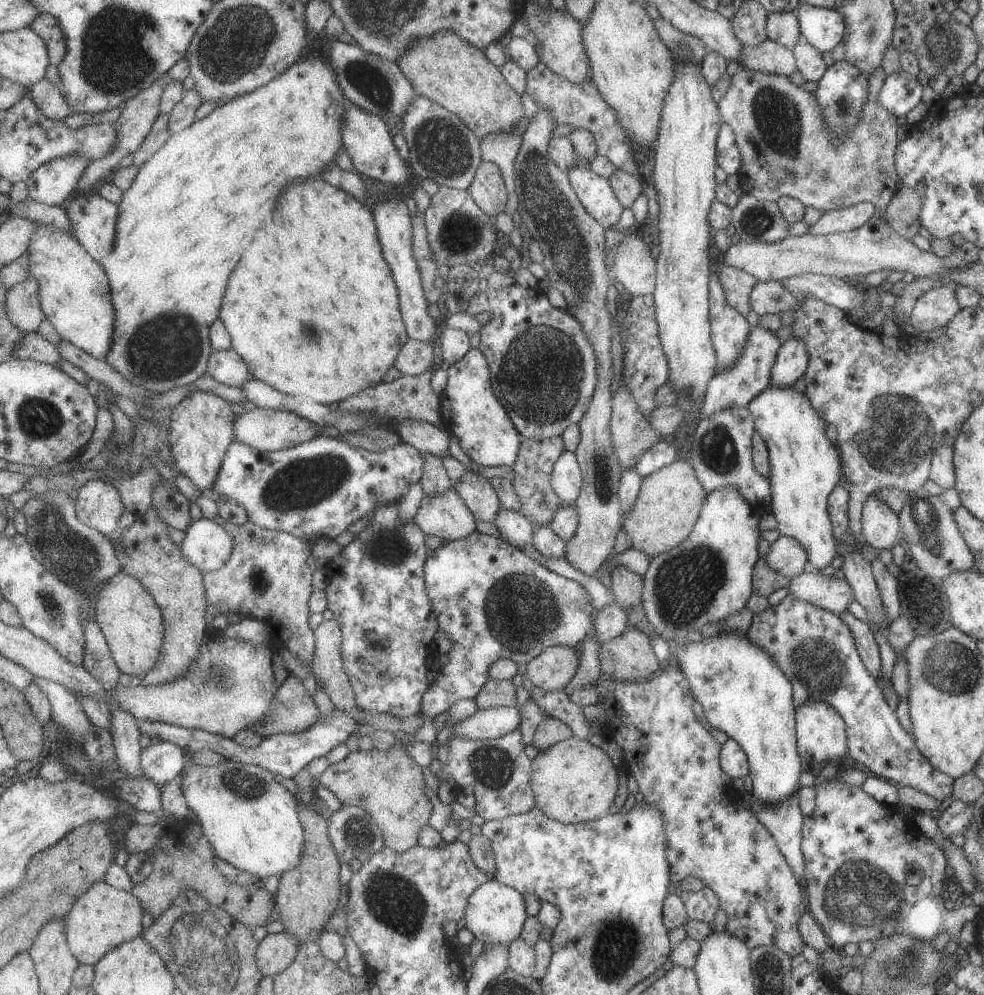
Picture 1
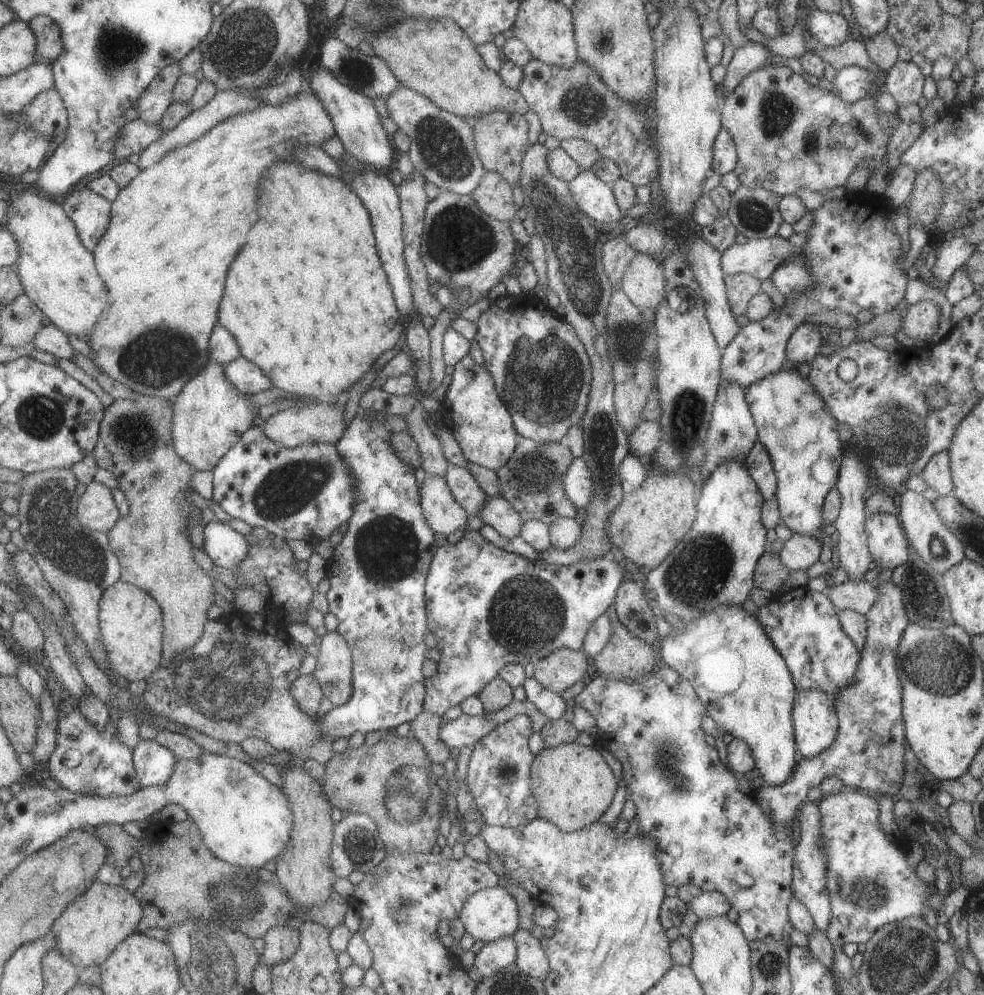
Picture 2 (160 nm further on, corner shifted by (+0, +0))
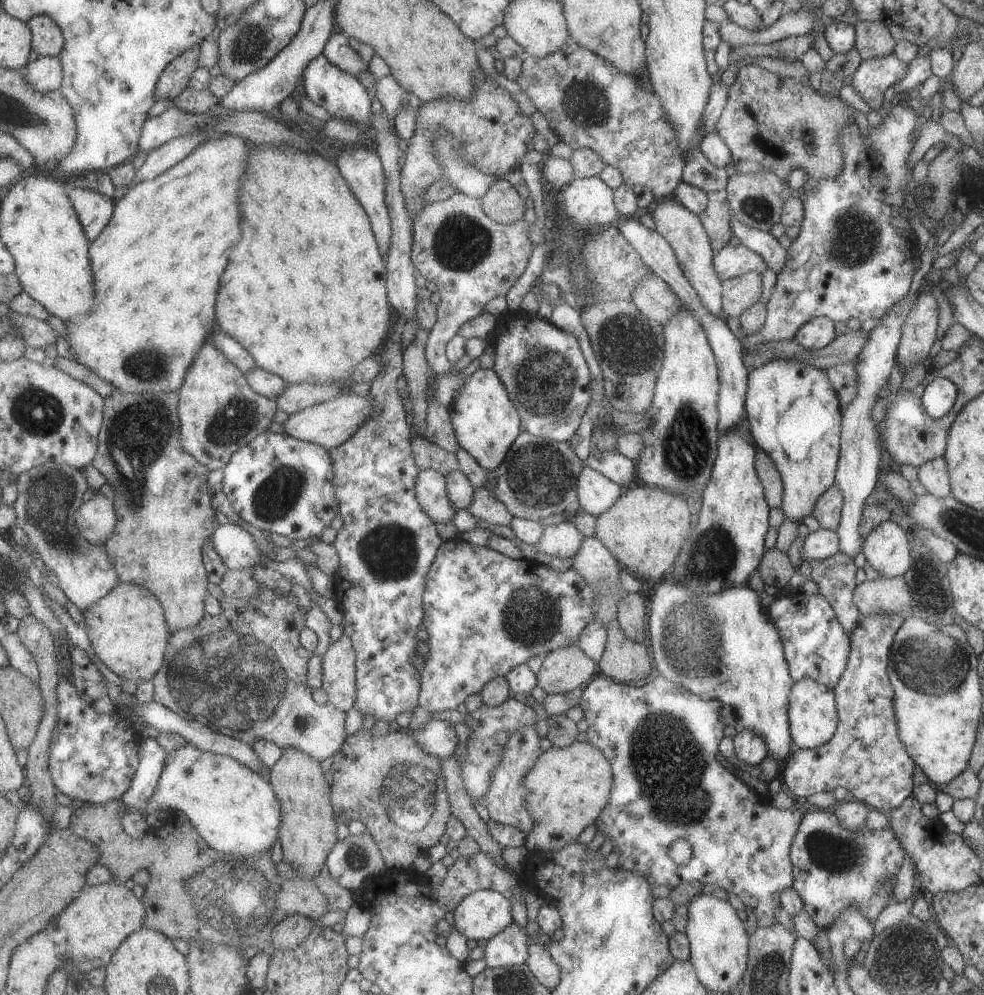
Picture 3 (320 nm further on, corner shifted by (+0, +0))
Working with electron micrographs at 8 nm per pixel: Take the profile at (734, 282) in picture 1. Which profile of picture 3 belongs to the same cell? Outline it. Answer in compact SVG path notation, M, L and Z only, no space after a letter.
M746 272L721 282L721 308L727 316L739 316L762 293L762 276L758 272Z

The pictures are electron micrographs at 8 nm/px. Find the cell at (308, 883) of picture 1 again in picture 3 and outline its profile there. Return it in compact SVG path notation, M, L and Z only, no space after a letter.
M298 748L283 749L281 760L271 768L269 780L282 804L280 841L283 858L297 870L299 877L316 878L328 863L328 856L338 843L336 812L332 801L332 785L327 782L320 760Z

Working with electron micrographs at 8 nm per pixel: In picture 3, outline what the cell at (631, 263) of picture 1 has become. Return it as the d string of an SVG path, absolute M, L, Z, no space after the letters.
M655 274L638 281L632 290L632 300L643 316L663 326L680 307L680 301L671 287Z

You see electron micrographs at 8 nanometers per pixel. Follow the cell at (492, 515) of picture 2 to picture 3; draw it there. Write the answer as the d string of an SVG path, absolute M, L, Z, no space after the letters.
M485 487L474 490L472 502L466 509L475 519L485 520L489 524L507 525L513 518L507 512L505 505Z

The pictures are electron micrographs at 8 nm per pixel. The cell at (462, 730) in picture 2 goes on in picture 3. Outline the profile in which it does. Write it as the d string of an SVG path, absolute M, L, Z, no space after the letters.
M429 719L422 729L412 730L410 735L423 752L440 759L453 756L458 741L453 726L448 721L437 719Z

